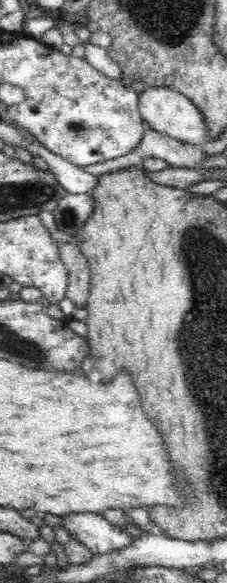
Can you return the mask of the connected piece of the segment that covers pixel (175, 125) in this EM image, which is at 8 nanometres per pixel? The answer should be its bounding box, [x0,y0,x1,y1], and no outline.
[138,87,208,145]

